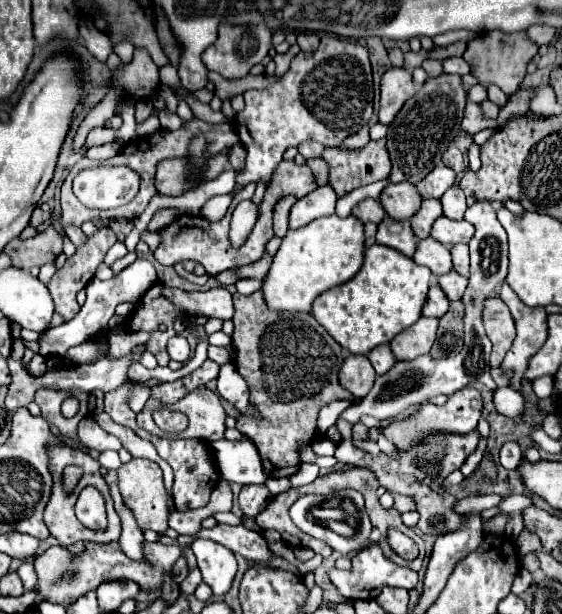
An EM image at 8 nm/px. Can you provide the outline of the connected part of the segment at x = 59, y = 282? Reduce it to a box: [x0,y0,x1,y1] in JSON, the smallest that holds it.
[48,229,118,321]

